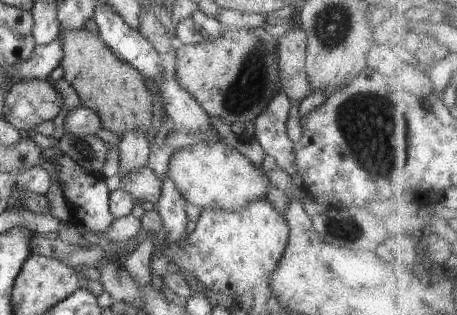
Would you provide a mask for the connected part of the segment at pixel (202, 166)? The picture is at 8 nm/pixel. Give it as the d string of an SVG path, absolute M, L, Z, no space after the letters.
M200 140L189 147L177 149L171 156L168 176L172 177L188 204L201 209L226 209L234 213L250 203L266 199L272 187L267 172L261 166L256 166L222 140Z

